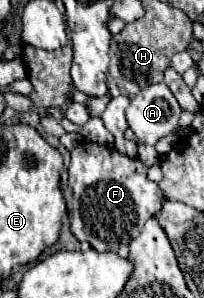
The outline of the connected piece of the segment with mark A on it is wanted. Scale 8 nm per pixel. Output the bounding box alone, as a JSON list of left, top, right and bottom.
[126,83,180,145]

